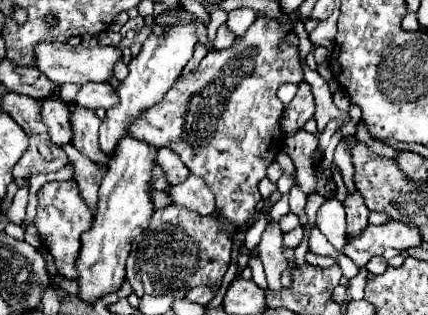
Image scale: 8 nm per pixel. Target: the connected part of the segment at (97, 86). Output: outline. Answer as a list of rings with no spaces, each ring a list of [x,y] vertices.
[[[92,82],[92,84],[82,84],[78,94],[76,94],[76,104],[82,108],[110,108],[118,102],[116,90],[106,84],[106,82]]]

